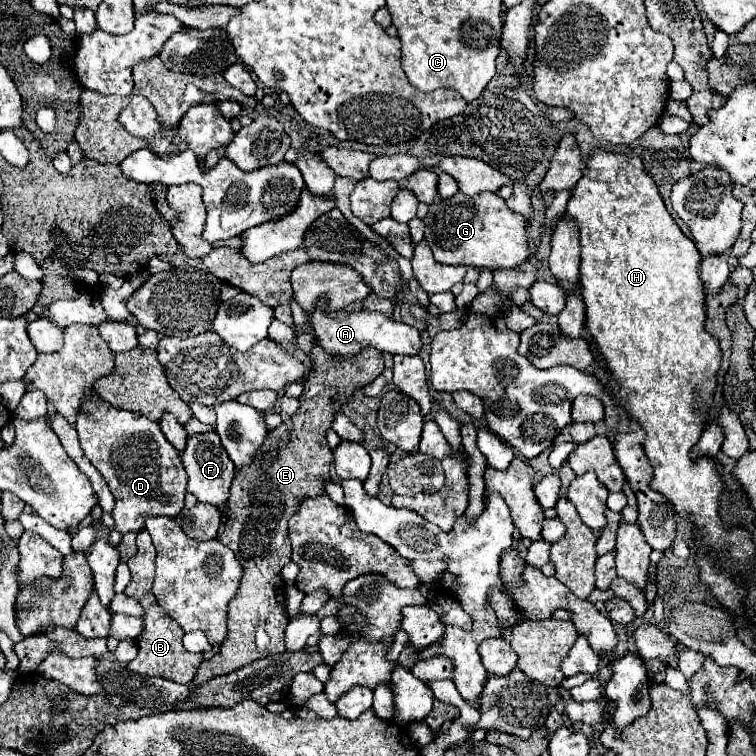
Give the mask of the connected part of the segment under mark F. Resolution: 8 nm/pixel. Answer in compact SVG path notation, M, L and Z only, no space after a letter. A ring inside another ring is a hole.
M216 432L196 434L188 438L188 446L182 454L182 462L188 474L188 492L196 496L198 502L222 508L228 502L230 496L230 482L234 478L234 464L224 452L224 446L220 444L220 436Z

